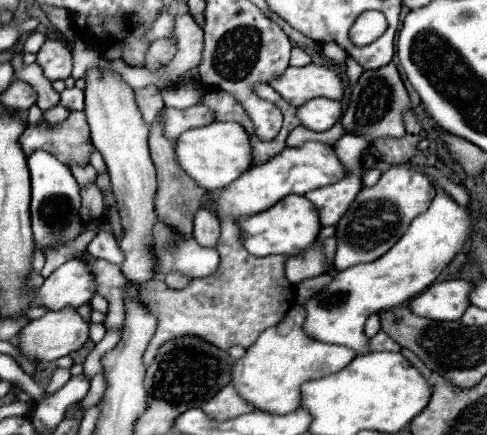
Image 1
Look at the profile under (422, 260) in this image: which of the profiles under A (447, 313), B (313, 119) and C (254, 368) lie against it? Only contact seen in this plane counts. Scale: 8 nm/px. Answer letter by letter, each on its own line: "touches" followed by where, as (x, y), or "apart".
A: touches (421, 292)
B: apart
C: touches (320, 340)

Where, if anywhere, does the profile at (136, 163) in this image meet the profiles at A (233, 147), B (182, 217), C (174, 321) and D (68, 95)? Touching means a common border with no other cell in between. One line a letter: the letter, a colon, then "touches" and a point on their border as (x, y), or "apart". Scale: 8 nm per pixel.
A: apart
B: touches (155, 171)
C: touches (133, 281)
D: touches (84, 100)

